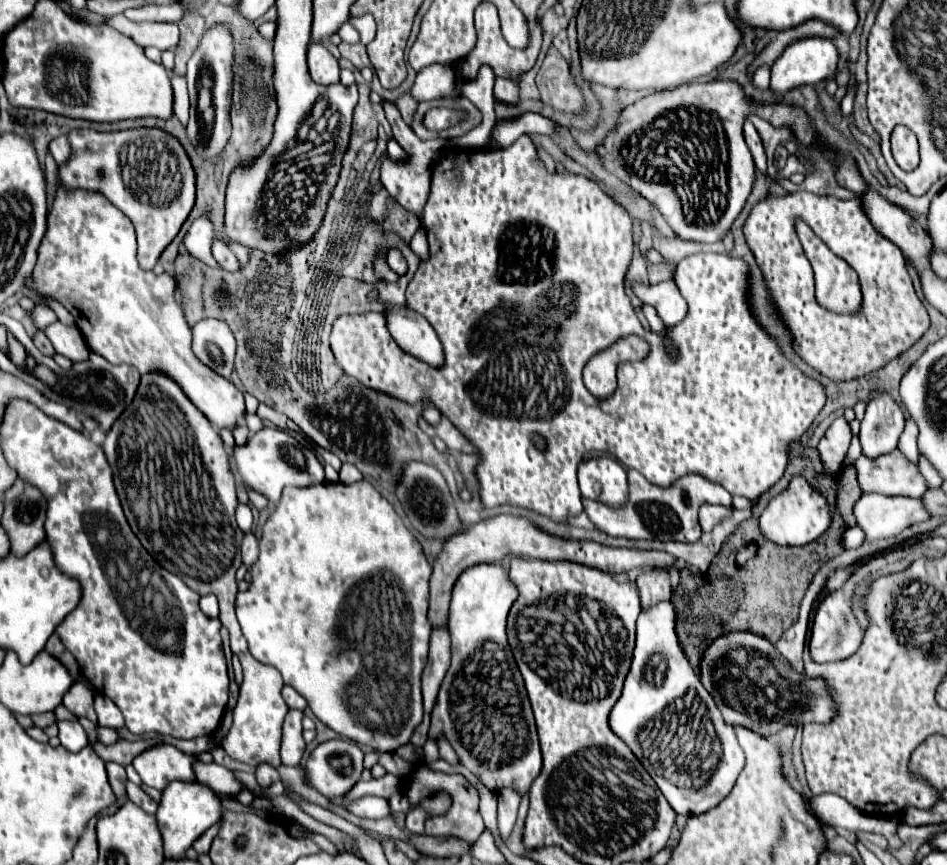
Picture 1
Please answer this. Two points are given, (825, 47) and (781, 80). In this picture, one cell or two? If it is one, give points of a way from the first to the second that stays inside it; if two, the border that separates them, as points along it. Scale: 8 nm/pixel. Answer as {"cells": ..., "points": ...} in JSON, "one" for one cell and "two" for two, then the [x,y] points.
{"cells":"one","points":[[825,59],[795,77]]}

